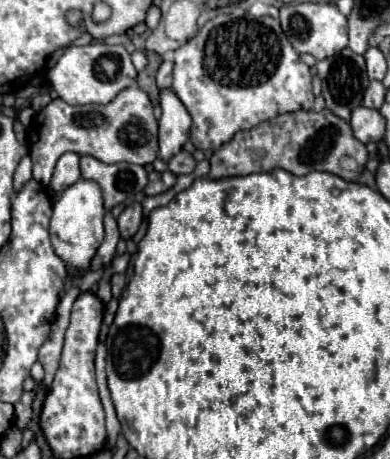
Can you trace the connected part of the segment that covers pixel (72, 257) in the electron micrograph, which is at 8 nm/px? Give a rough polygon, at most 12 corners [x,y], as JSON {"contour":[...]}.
{"contour":[[80,178],[54,204],[50,240],[88,270],[104,240],[104,196]]}

